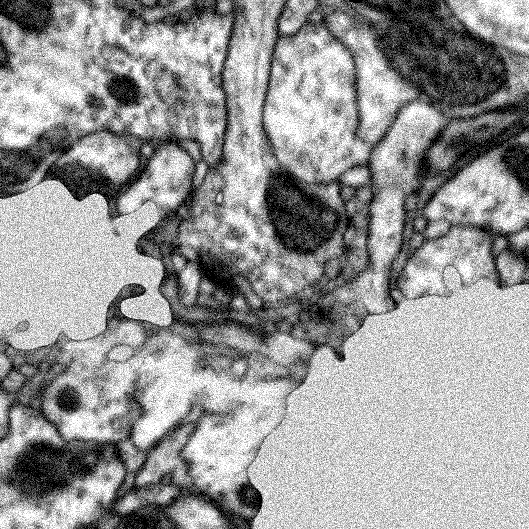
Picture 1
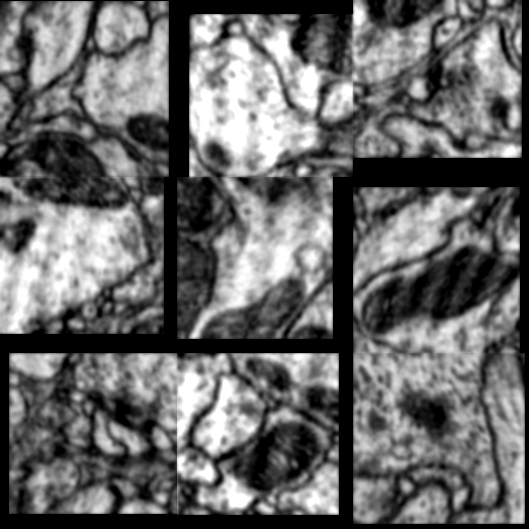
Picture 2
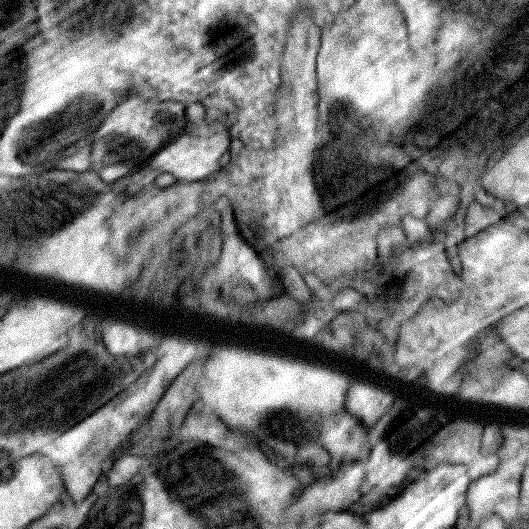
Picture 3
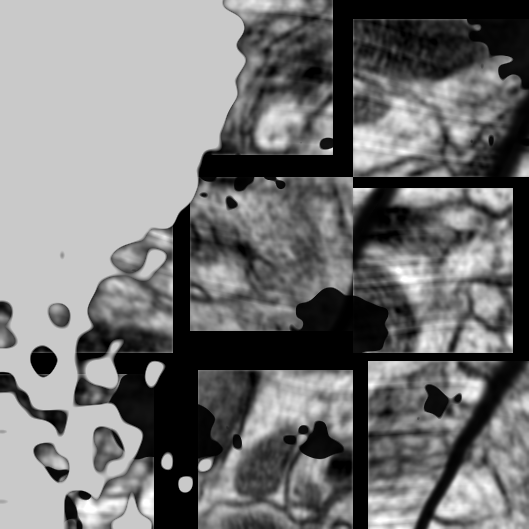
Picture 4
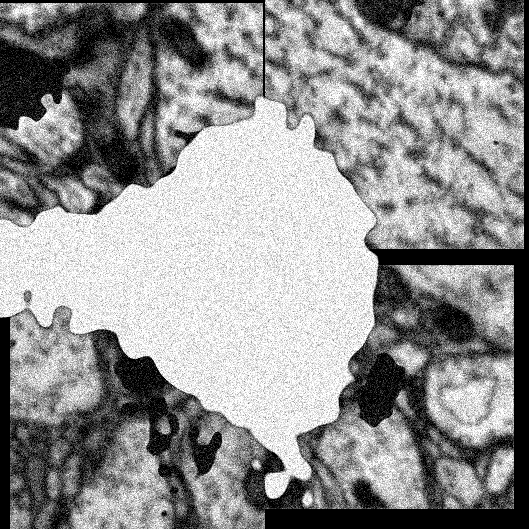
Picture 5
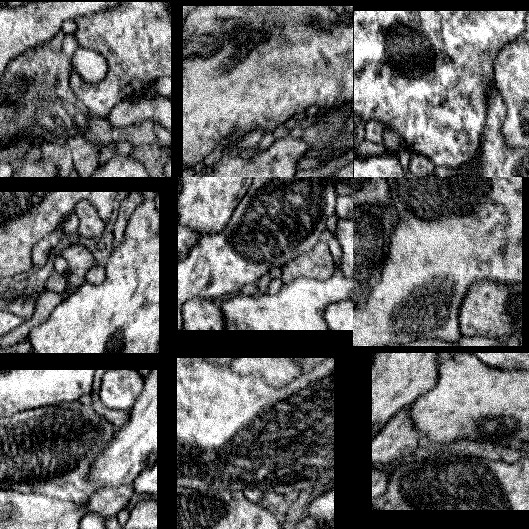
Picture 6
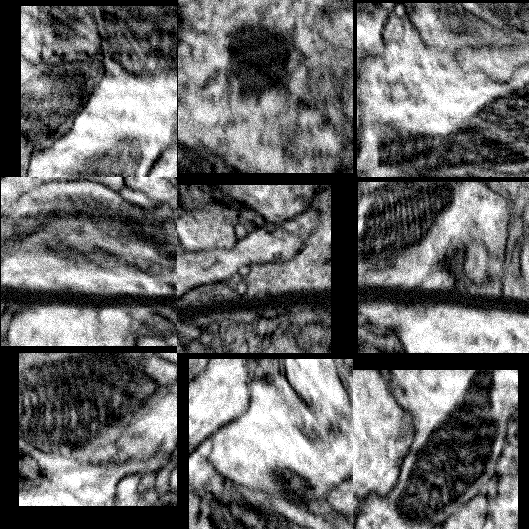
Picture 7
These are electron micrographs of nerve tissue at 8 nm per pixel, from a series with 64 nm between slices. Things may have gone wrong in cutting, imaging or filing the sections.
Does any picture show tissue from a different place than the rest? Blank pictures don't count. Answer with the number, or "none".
5

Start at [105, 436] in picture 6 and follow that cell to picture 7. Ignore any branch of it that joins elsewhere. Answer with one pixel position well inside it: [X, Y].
[78, 405]

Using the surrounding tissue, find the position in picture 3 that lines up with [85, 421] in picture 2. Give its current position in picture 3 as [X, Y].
[218, 239]

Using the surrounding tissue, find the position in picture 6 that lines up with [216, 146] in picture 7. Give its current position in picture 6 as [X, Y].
[369, 113]

